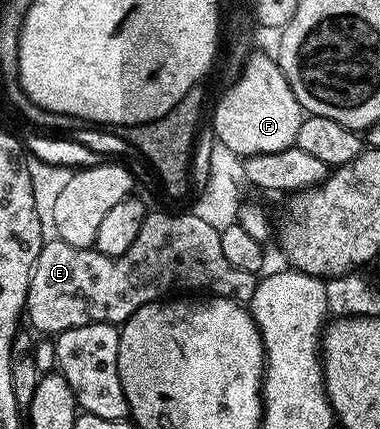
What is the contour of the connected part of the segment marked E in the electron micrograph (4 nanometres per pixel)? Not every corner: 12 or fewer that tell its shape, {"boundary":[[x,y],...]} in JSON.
{"boundary":[[148,212],[121,256],[46,240],[25,300],[51,337],[121,325],[175,289],[247,305],[194,213]]}

